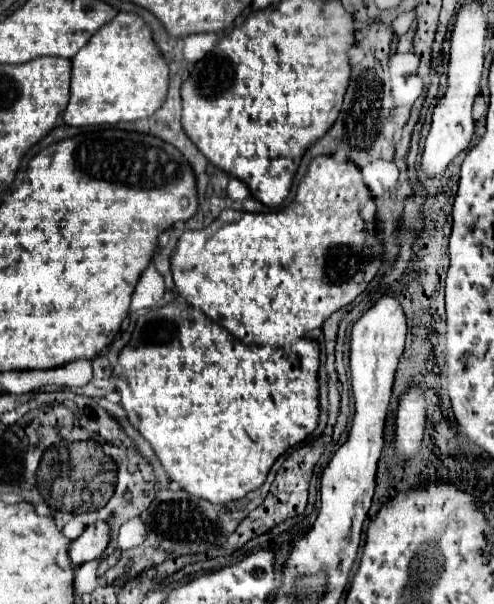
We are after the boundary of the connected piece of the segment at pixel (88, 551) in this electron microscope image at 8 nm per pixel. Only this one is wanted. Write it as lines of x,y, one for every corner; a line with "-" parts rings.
93,522
85,528
85,532
71,542
69,556
75,566
85,564
89,560
101,558
105,548
109,546
109,524
107,522

